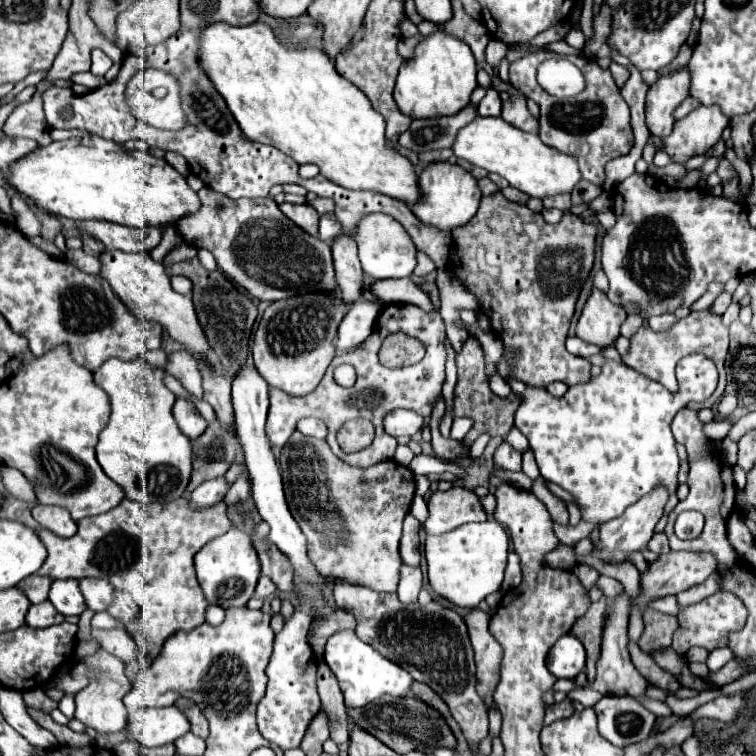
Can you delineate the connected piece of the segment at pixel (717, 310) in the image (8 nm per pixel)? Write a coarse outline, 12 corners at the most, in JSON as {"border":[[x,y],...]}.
{"border":[[722,292],[712,304],[714,314],[722,312],[732,302],[732,292]]}

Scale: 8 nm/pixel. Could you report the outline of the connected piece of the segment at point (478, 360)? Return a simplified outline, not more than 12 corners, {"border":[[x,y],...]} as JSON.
{"border":[[476,338],[464,342],[454,416],[474,420],[462,442],[506,436],[522,398],[500,398],[484,374]]}

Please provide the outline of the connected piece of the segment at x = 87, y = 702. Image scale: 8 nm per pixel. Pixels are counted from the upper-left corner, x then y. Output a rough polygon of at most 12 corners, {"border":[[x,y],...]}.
{"border":[[104,648],[84,662],[102,670],[76,694],[74,718],[102,734],[128,724],[124,662]]}

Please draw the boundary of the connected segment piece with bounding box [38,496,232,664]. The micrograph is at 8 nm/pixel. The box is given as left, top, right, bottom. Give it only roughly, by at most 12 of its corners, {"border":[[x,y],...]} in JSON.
{"border":[[124,498],[72,538],[38,574],[94,576],[140,606],[150,664],[206,622],[194,554],[226,504]]}

